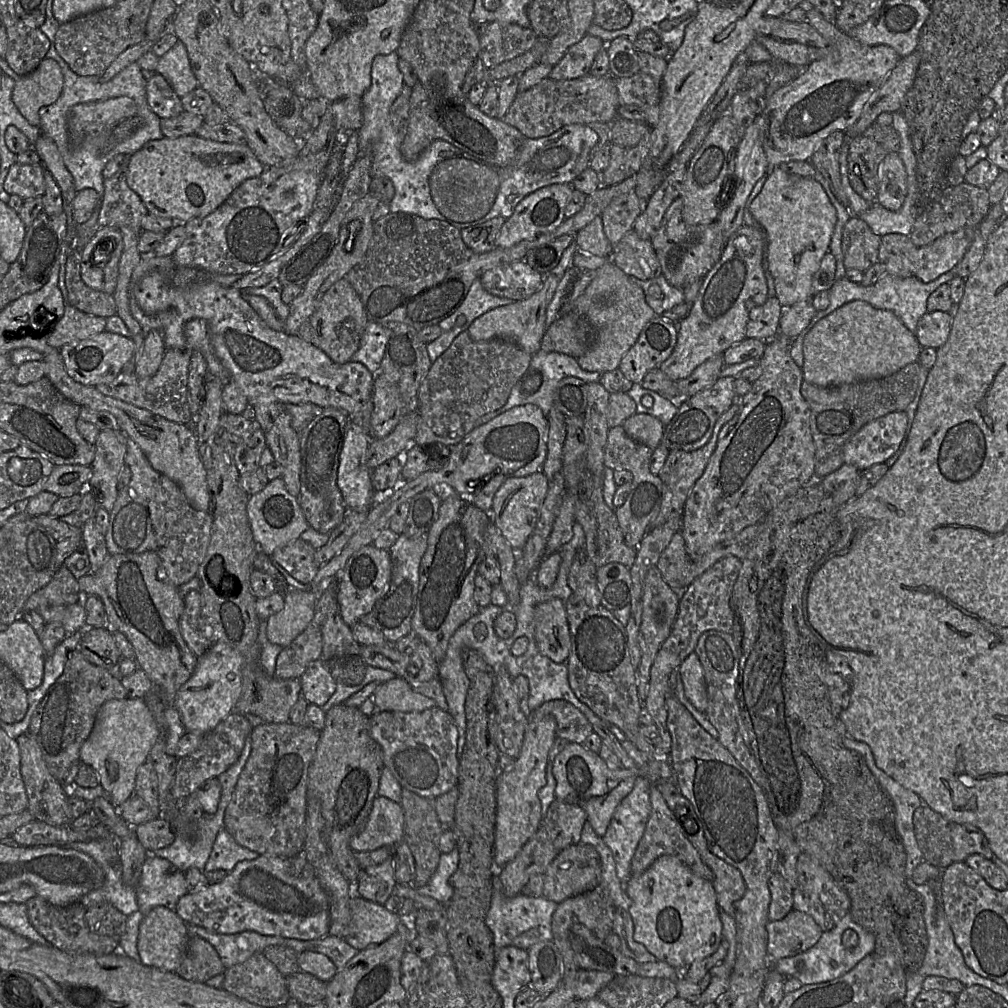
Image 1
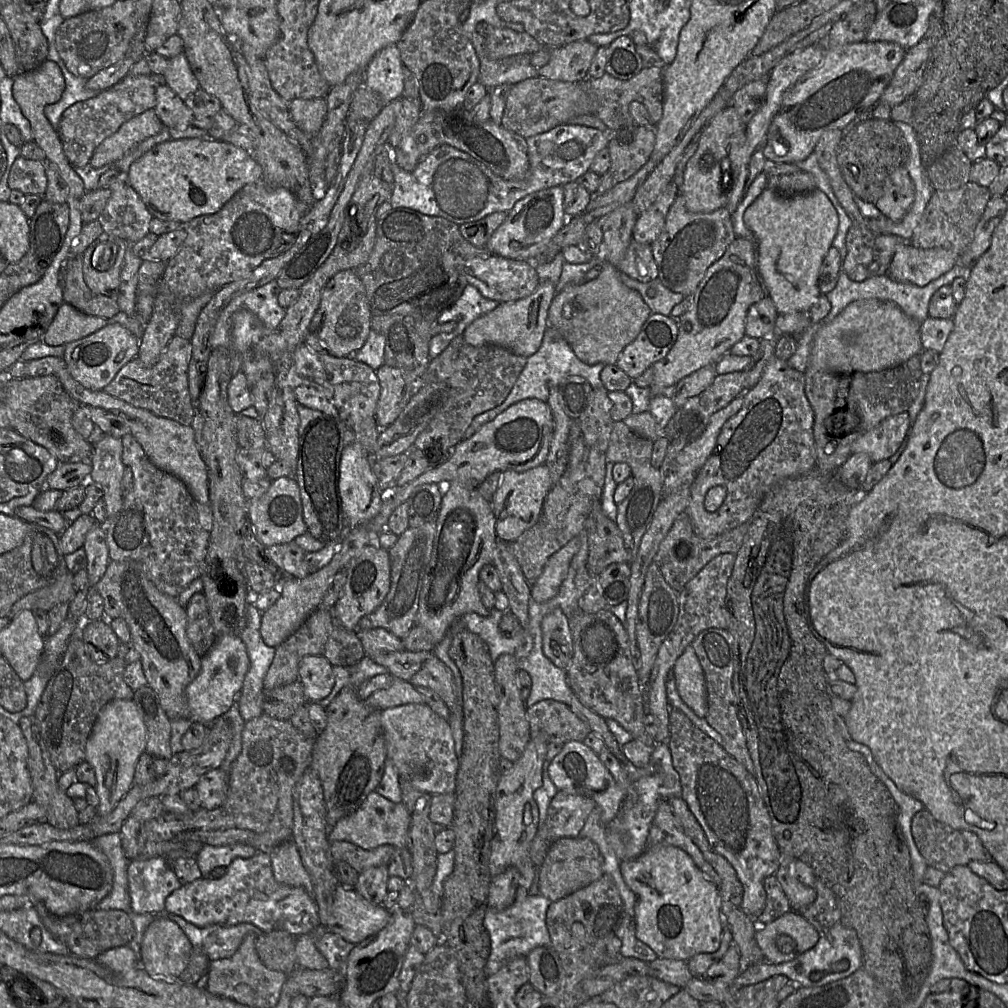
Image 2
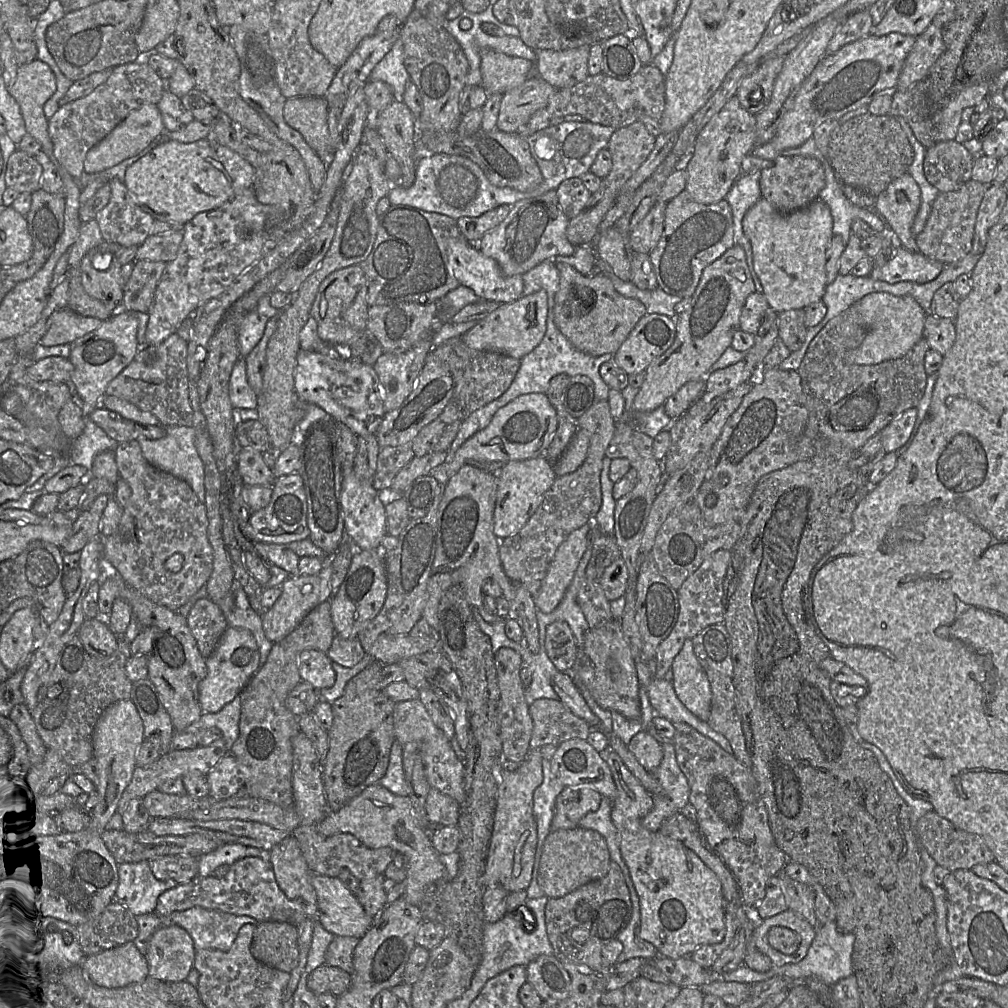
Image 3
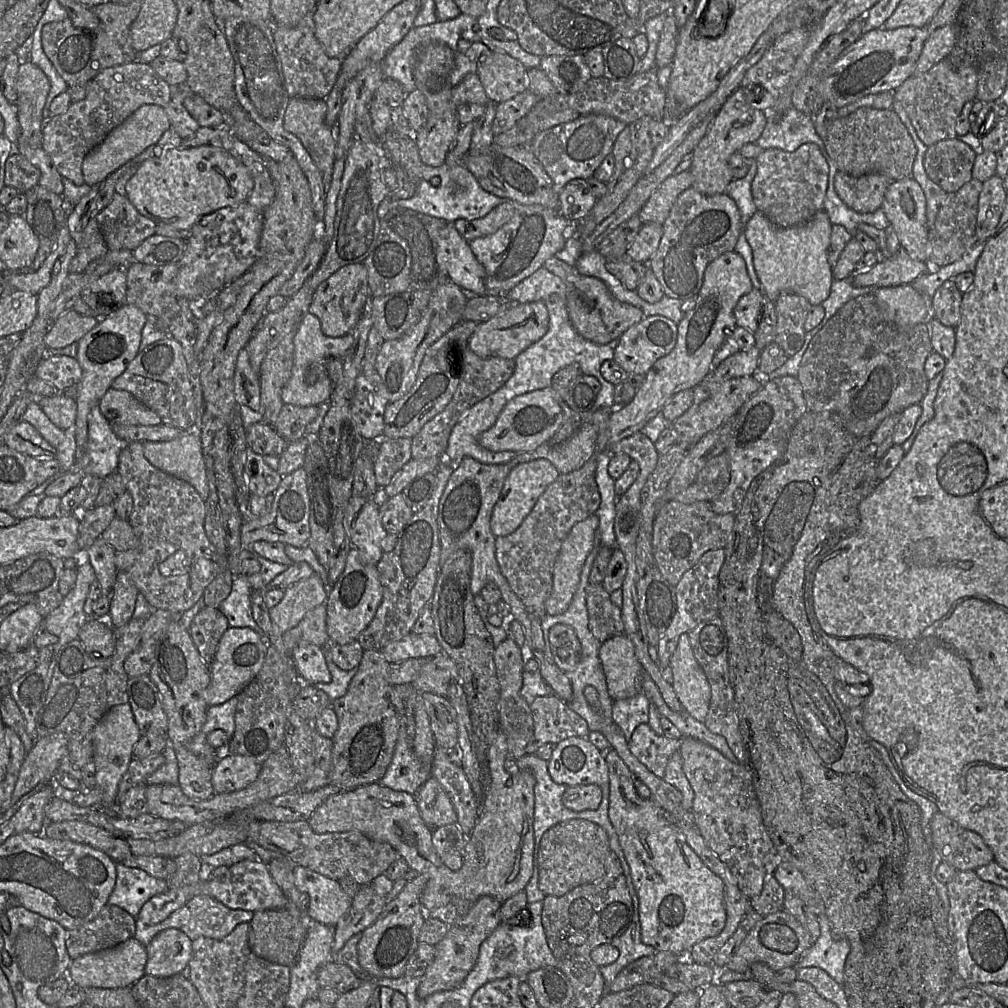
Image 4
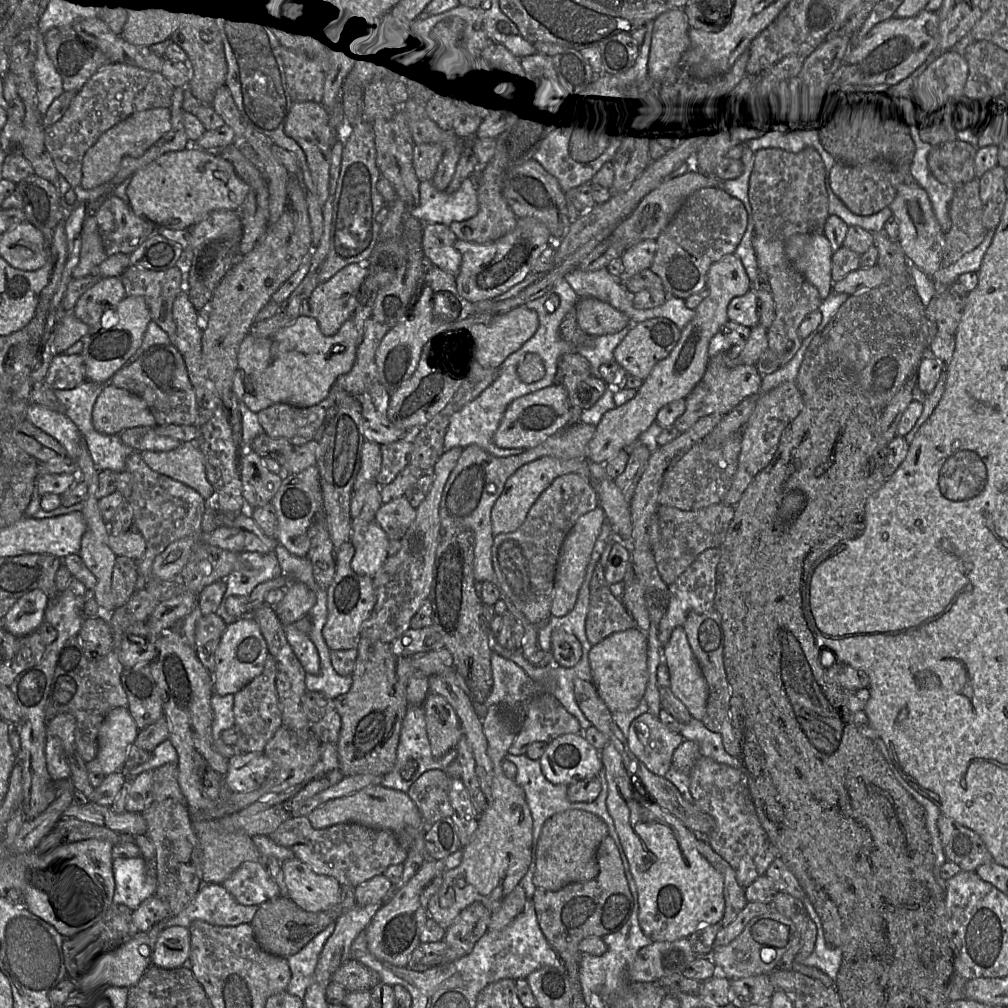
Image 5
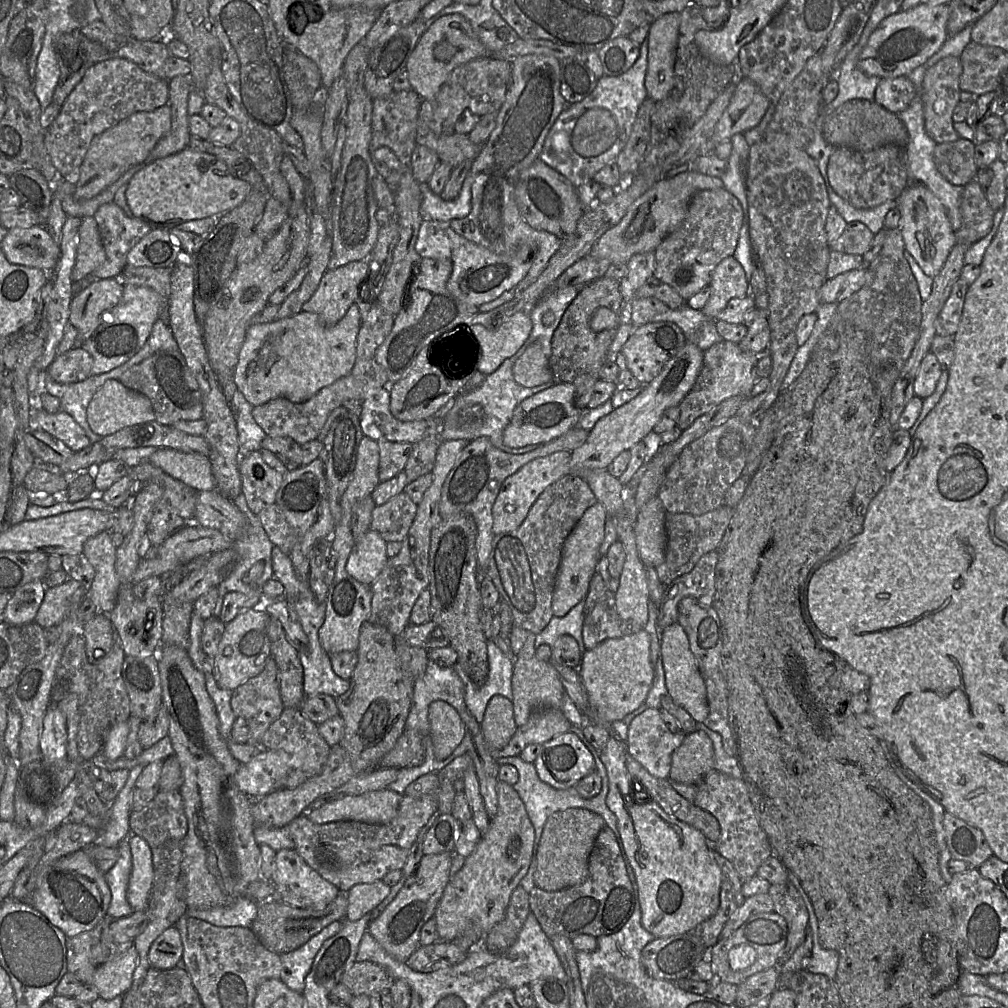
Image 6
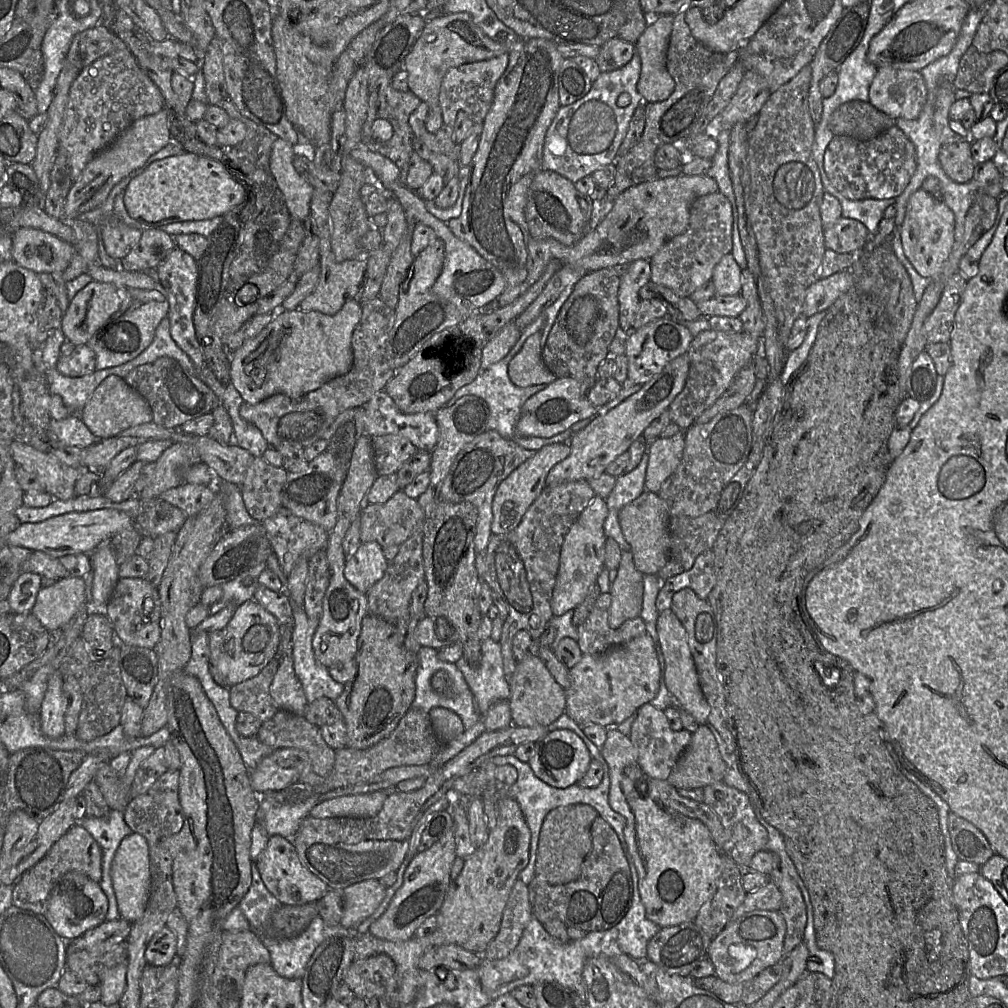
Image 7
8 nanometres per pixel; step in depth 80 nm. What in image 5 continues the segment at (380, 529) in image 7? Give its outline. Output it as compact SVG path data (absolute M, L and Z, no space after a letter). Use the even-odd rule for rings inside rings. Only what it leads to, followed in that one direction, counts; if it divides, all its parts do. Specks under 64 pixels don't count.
M405 495L388 503L382 503L375 514L375 521L390 540L401 540L416 517L416 509Z

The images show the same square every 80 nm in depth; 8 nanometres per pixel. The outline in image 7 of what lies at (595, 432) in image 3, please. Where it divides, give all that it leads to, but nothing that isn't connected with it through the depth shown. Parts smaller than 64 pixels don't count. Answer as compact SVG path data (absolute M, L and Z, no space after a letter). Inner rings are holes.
M585 480L546 486L516 528L505 534L492 534L489 539L481 580L489 585L491 591L498 594L508 609L498 641L508 684L518 662L512 651L513 638L518 631L526 630L533 641L538 641L546 624L553 617L551 598L559 569L562 544L571 526L595 496Z

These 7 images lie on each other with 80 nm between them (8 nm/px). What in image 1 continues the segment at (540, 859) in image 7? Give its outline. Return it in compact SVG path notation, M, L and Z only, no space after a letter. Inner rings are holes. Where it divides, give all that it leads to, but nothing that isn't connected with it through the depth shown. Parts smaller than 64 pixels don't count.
M572 844L551 861L542 875L541 896L560 903L600 884L600 856L590 844Z

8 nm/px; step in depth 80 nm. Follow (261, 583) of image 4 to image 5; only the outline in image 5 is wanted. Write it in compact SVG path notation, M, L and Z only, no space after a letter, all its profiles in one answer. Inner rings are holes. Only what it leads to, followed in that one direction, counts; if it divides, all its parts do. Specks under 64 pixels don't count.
M243 550L238 553L240 568L231 572L224 580L227 589L215 612L227 625L241 617L233 617L226 611L226 601L230 596L249 596L259 584L282 574L275 553L259 553Z

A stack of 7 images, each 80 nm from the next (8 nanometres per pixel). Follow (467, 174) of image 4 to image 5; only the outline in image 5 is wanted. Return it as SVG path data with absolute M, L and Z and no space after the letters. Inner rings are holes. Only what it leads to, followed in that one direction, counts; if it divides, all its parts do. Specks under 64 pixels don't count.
M474 177L465 178L453 193L437 190L432 181L422 181L419 189L419 204L408 208L408 213L422 223L441 223L448 226L454 221L468 220L479 211Z

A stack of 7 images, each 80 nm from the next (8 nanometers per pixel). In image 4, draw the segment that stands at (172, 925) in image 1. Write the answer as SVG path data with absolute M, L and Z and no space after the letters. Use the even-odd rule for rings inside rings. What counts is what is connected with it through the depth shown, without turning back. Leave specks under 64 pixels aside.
M169 928L153 938L146 951L146 975L170 977L184 974L191 957L192 941L181 930Z

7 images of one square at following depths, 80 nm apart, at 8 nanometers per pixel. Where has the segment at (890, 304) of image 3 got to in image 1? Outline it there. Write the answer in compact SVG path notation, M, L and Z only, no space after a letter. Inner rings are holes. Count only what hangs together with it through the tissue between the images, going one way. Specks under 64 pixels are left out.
M855 300L819 321L805 336L801 369L805 382L831 387L892 375L918 361L921 349L916 335L892 311Z

